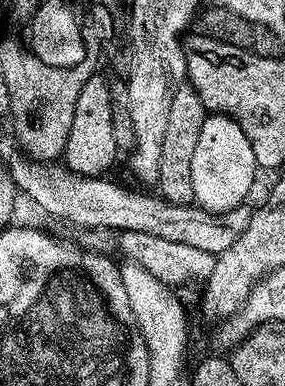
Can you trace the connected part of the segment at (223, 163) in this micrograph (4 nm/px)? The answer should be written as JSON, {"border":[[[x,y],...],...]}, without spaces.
{"border":[[[224,113],[205,116],[202,130],[194,149],[193,178],[195,202],[210,212],[228,212],[241,206],[258,174],[253,147],[240,127],[239,122]]]}

